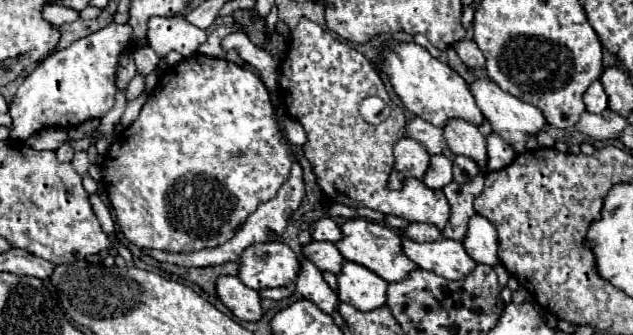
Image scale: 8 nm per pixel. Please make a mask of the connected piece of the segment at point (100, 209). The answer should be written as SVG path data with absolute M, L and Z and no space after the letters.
M93 194L93 196L91 196L91 204L93 204L93 210L95 210L95 214L97 214L97 218L99 218L101 226L105 228L105 232L113 234L115 224L113 224L113 220L111 220L111 214L109 214L107 206L105 206L105 204L103 204L103 200L99 198L99 194Z

